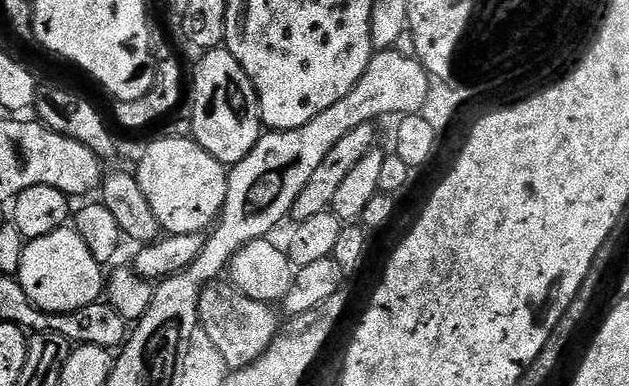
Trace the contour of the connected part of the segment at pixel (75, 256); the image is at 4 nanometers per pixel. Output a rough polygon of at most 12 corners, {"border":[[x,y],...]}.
{"border":[[66,225],[26,242],[19,278],[62,315],[102,298],[107,279]]}

